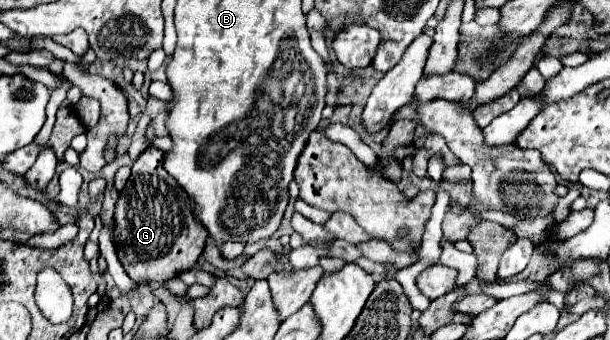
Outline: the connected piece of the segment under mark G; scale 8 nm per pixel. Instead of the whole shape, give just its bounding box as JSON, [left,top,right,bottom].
[113,147,207,285]

